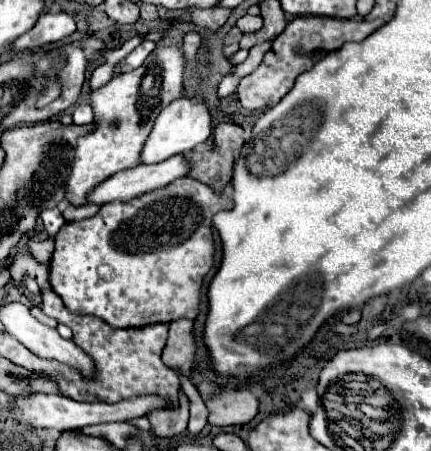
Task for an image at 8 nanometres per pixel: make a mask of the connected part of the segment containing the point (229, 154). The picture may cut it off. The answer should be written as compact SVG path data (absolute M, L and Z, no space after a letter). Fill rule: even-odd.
M218 123L214 127L214 143L206 151L188 151L186 157L190 171L188 177L222 193L232 179L232 165L236 151L244 143L244 129L236 123Z

